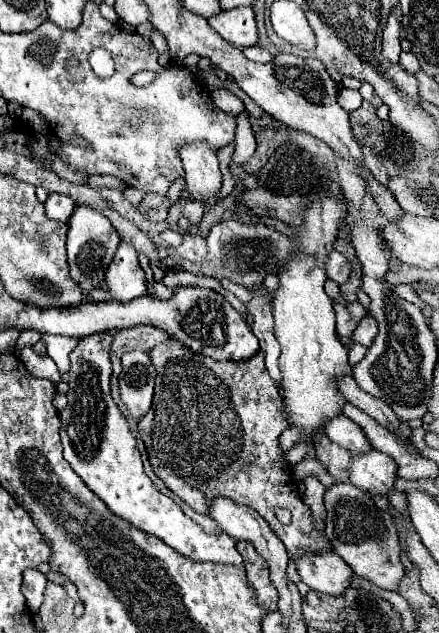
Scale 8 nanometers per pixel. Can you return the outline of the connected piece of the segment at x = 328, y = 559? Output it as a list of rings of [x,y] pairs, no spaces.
[[[330,551],[298,557],[294,565],[308,587],[326,595],[344,595],[354,577],[346,561]]]

